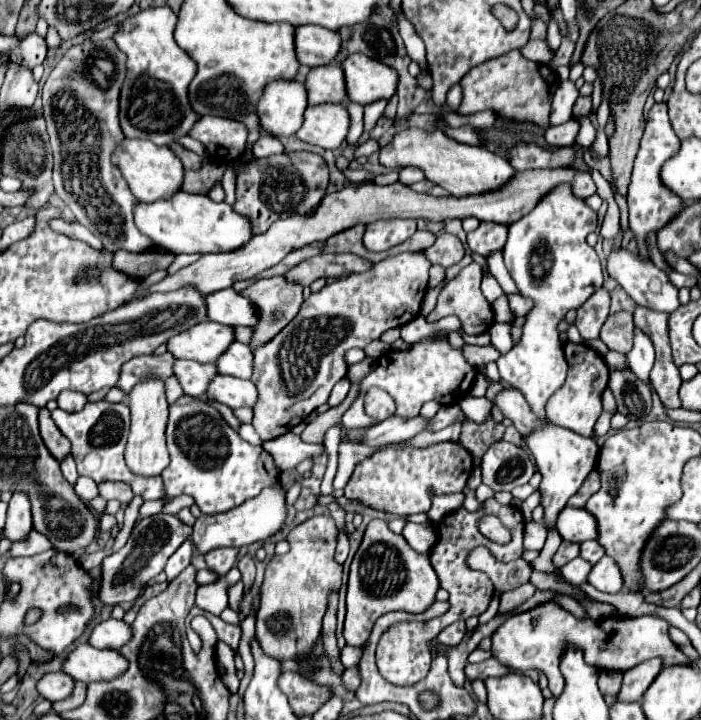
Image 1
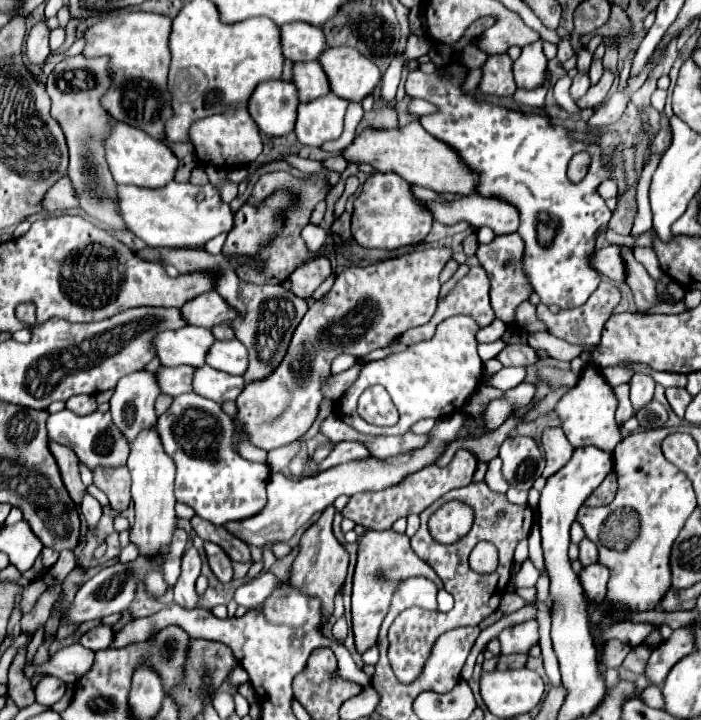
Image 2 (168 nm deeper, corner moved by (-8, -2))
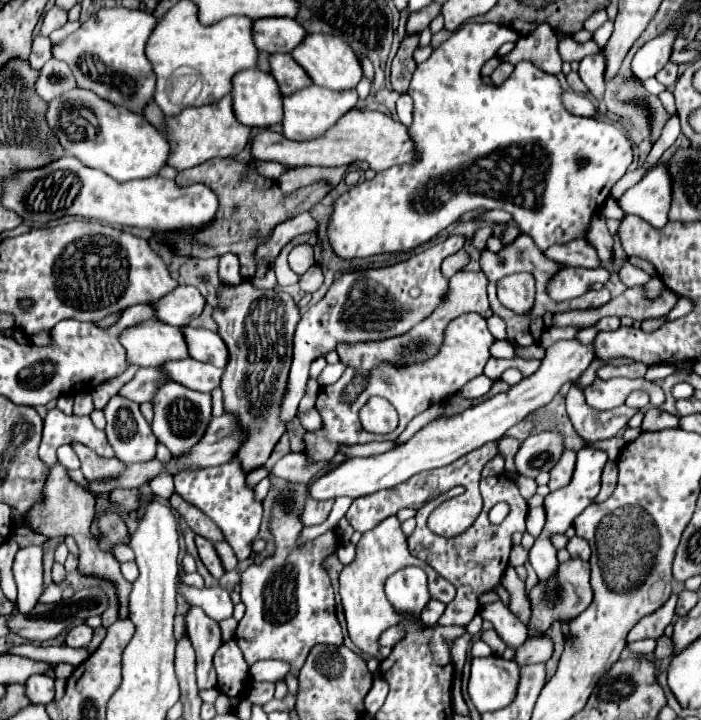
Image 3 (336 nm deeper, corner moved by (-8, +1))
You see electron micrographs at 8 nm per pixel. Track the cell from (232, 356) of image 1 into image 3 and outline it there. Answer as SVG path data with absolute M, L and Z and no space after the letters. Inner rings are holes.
M182 326L182 334L184 334L186 346L188 346L190 358L214 364L218 368L224 368L224 364L228 364L226 344L220 340L220 336L216 332L210 332L204 328Z

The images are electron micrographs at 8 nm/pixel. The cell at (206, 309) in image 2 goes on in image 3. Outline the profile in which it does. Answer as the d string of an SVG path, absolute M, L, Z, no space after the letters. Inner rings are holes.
M180 286L162 296L160 300L152 302L156 320L170 324L170 326L184 326L192 318L200 316L204 308L204 296L194 286Z

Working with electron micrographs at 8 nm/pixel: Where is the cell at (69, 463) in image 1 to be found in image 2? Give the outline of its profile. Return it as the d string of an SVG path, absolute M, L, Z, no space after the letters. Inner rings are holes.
M86 491L84 497L82 497L80 511L82 511L82 515L84 515L86 521L88 521L88 527L92 527L92 523L96 523L96 521L102 517L102 505L100 505L88 491Z

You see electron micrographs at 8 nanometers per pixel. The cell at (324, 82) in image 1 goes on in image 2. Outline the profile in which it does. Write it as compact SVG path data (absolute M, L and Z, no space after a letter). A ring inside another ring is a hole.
M296 63L294 83L298 87L298 97L302 103L314 101L330 93L330 81L320 63Z

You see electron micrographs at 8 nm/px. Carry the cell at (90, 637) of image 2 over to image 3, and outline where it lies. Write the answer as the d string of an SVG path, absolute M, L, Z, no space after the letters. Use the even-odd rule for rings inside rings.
M80 624L80 626L74 626L68 634L66 634L66 646L70 648L82 648L86 646L90 640L92 640L92 628L86 626L86 624Z

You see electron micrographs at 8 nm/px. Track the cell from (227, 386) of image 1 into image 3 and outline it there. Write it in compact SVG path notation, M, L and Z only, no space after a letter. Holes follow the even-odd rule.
M192 358L170 360L160 366L160 372L186 388L200 390L200 392L212 392L214 388L218 388L220 376L222 376L220 368L216 368L212 364L196 362Z

